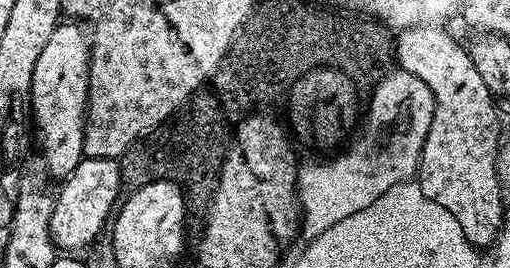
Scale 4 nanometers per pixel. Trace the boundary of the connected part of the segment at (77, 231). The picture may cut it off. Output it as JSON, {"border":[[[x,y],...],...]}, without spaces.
{"border":[[[105,155],[102,157],[86,156],[75,167],[75,171],[60,182],[60,185],[61,190],[59,188],[56,190],[53,199],[53,210],[49,220],[53,244],[61,251],[77,251],[73,249],[81,248],[84,250],[102,236],[101,228],[104,225],[106,228],[118,204],[120,167],[116,160]]]}

